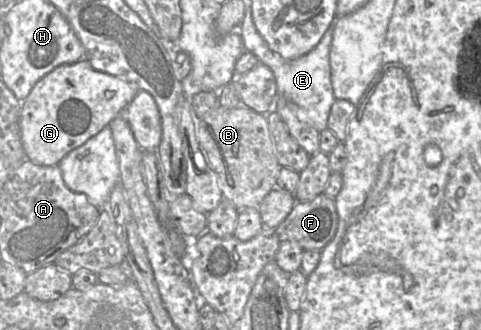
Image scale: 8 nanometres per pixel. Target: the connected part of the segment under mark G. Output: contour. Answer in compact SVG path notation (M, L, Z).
M84 57L73 64L56 67L35 84L21 104L20 133L26 158L39 165L58 165L70 151L82 146L120 115L137 92L130 82L93 69Z

